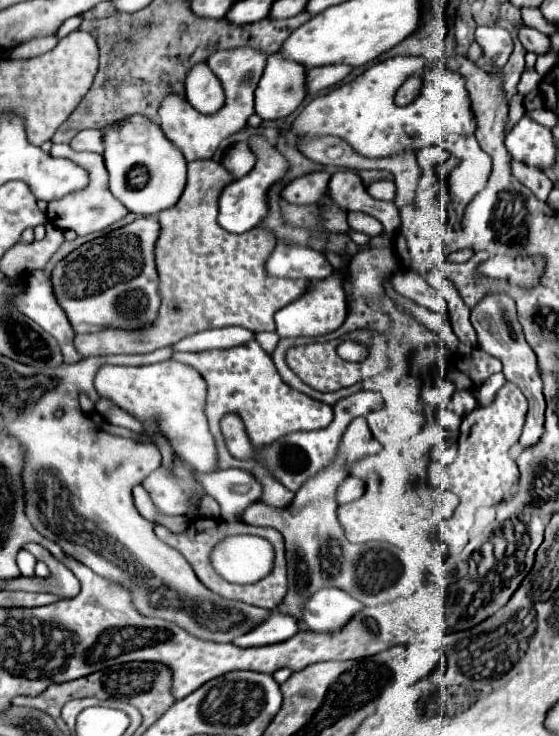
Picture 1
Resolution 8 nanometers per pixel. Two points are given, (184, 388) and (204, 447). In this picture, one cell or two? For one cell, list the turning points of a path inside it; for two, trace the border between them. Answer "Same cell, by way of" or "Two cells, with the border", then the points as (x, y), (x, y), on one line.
Same cell, by way of (185, 418)

